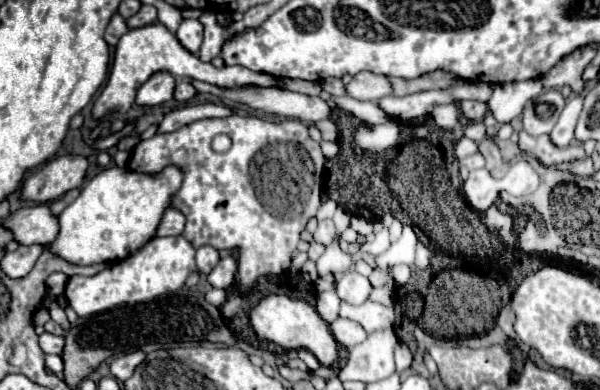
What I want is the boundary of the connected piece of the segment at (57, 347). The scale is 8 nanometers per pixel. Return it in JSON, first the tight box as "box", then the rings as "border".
{"box":[40,332,64,354],"border":[[[44,332],[40,336],[40,348],[42,348],[44,354],[62,354],[62,350],[64,350],[64,338]]]}

